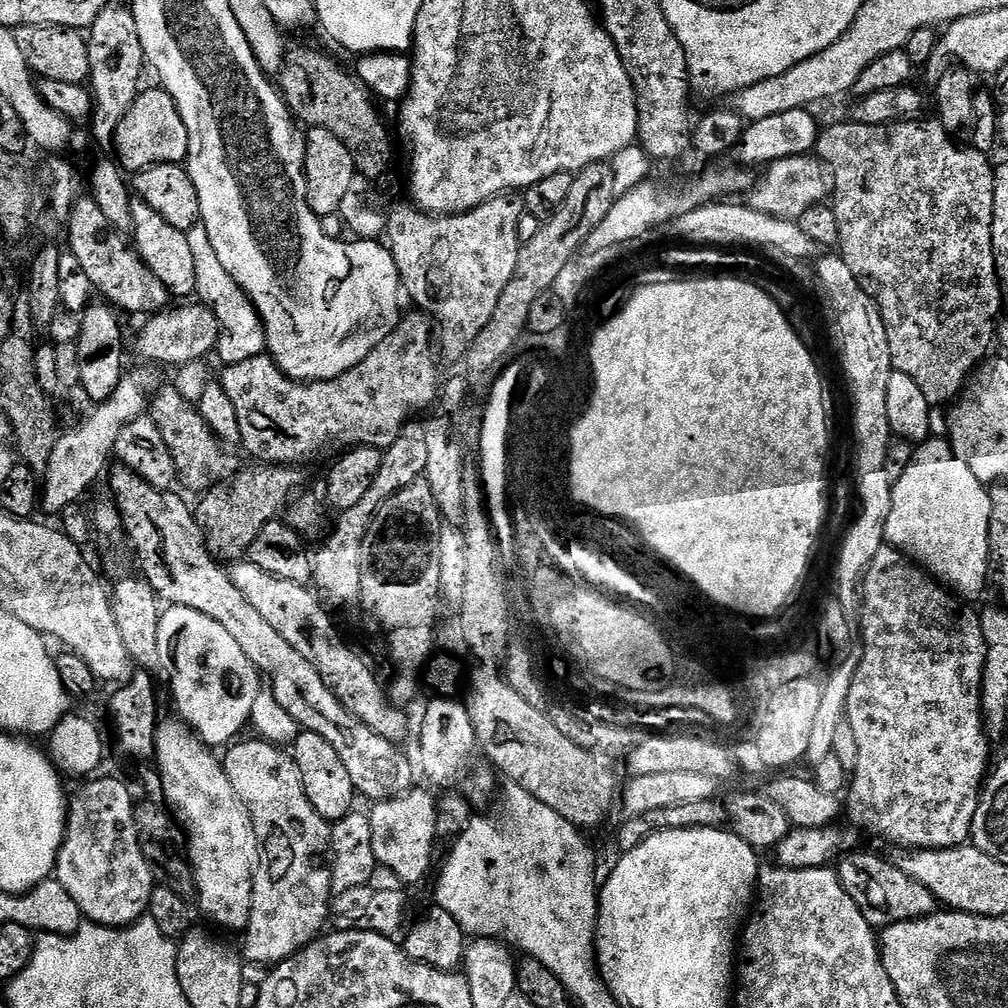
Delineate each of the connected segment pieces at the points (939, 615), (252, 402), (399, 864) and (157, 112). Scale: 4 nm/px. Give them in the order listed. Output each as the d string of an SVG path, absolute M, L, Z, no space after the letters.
M883 546L883 548L878 550L878 554L875 555L873 562L871 562L869 572L864 578L862 602L863 598L864 609L860 612L860 628L864 631L864 653L858 656L854 682L850 686L850 694L848 695L848 711L846 713L846 722L850 726L850 730L854 730L854 742L858 742L858 766L856 767L854 775L851 777L850 787L846 792L846 816L849 816L858 827L865 828L870 835L881 836L882 839L889 840L892 844L897 844L897 849L900 850L915 850L918 848L959 848L972 835L972 823L974 822L974 816L980 805L980 793L986 783L986 777L990 772L990 763L988 764L988 748L990 748L990 741L985 731L985 723L981 717L980 705L980 688L983 686L983 667L986 666L987 660L987 644L986 638L983 637L982 626L980 625L980 612L977 611L977 609L967 608L967 606L964 605L967 603L961 602L949 589L933 580L923 568L909 560L903 552L891 546Z
M416 314L420 316L405 315L401 319L400 324L391 336L387 336L385 340L371 352L365 360L358 362L358 366L354 366L346 374L342 374L333 380L314 380L305 382L302 380L292 380L288 375L278 367L276 361L267 354L258 357L249 358L244 362L227 365L223 369L225 371L218 376L218 383L226 390L226 394L230 394L230 400L234 402L234 411L238 414L238 430L240 431L240 444L252 456L257 456L257 461L266 464L275 464L277 466L304 466L307 460L316 460L323 452L328 452L331 448L340 448L339 450L347 450L365 444L371 448L381 450L388 449L392 443L398 438L400 431L403 430L405 424L413 419L414 414L419 408L428 408L442 392L442 379L440 380L440 372L436 369L436 356L432 353L432 344L434 348L434 324L427 315Z
M416 786L402 796L381 800L371 807L373 850L377 865L389 867L407 885L418 883L432 868L432 851L436 848L440 818L437 797Z
M162 86L145 87L136 96L135 102L126 110L122 122L116 127L114 145L121 169L125 173L135 174L152 166L163 164L184 164L188 159L190 138L182 114L178 114L174 98Z

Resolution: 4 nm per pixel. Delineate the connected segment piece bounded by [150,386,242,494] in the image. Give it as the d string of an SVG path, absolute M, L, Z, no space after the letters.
M179 387L164 388L155 396L156 393L150 400L150 415L152 421L158 426L158 430L162 430L162 439L166 442L166 450L170 450L170 458L174 458L176 475L181 485L184 483L190 491L196 492L195 494L203 494L209 492L213 484L222 484L241 471L242 464L240 464L239 458L231 456L228 453L231 451L213 436L210 426L202 418L199 407L194 406L191 401L185 398L180 393Z

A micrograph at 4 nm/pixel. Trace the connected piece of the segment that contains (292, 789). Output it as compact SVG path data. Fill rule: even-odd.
M241 739L233 743L225 751L229 752L223 753L222 763L230 778L230 786L234 786L238 798L252 815L252 825L258 829L259 839L263 841L263 855L267 859L269 856L272 860L280 861L273 868L257 867L252 891L252 914L242 936L242 956L249 965L252 963L275 966L290 959L294 953L302 951L325 931L324 923L327 922L328 916L330 917L330 901L334 896L331 878L327 867L312 868L311 860L329 847L330 824L320 817L314 806L310 806L310 798L306 798L306 790L302 786L302 774L291 755L283 747L270 744L267 740L251 739Z

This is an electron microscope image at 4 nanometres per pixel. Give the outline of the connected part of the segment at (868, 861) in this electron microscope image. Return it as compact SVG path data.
M850 852L839 857L838 875L846 894L854 898L858 910L862 910L862 918L866 918L873 929L883 930L892 924L917 920L937 911L938 901L930 890L915 882L895 863L871 856L868 852Z

